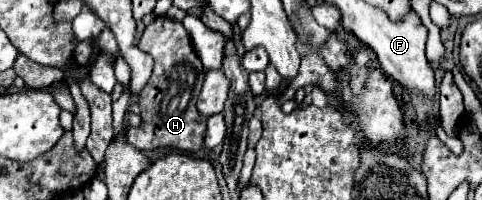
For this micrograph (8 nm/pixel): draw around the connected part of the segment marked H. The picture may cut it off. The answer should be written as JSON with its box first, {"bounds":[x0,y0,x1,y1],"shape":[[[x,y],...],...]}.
{"bounds":[127,17,207,151],"shape":[[[157,17],[149,23],[141,35],[141,49],[153,55],[155,67],[149,83],[139,95],[139,107],[143,117],[141,129],[129,129],[127,139],[137,149],[157,149],[157,147],[177,147],[181,151],[199,151],[203,147],[203,135],[207,127],[207,117],[199,115],[195,101],[197,91],[205,79],[205,67],[197,57],[185,27],[169,17]]]}

